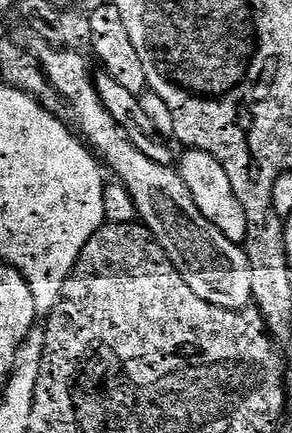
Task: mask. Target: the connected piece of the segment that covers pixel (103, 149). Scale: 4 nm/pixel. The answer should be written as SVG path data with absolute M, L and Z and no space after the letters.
M47 45L42 50L37 55L39 66L60 100L64 104L71 103L71 115L79 126L78 132L102 160L107 161L106 166L115 170L114 178L127 186L143 226L150 231L151 238L161 245L169 261L173 261L177 273L185 277L185 285L189 285L201 301L209 301L221 309L239 311L242 307L252 306L249 261L242 246L229 241L229 237L225 237L213 221L205 221L174 166L166 167L157 161L149 161L145 153L132 145L117 121L109 117L99 90L95 88L93 70L81 52L63 51L67 49L59 45Z

